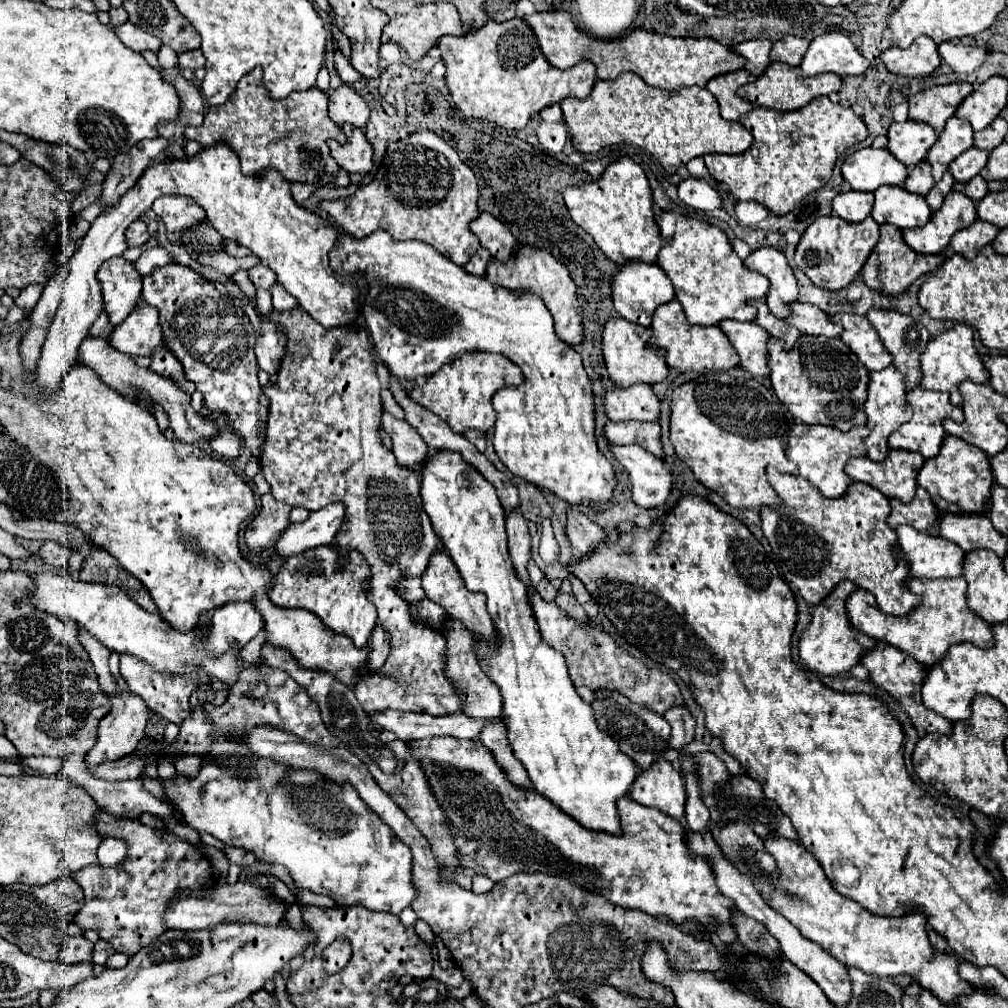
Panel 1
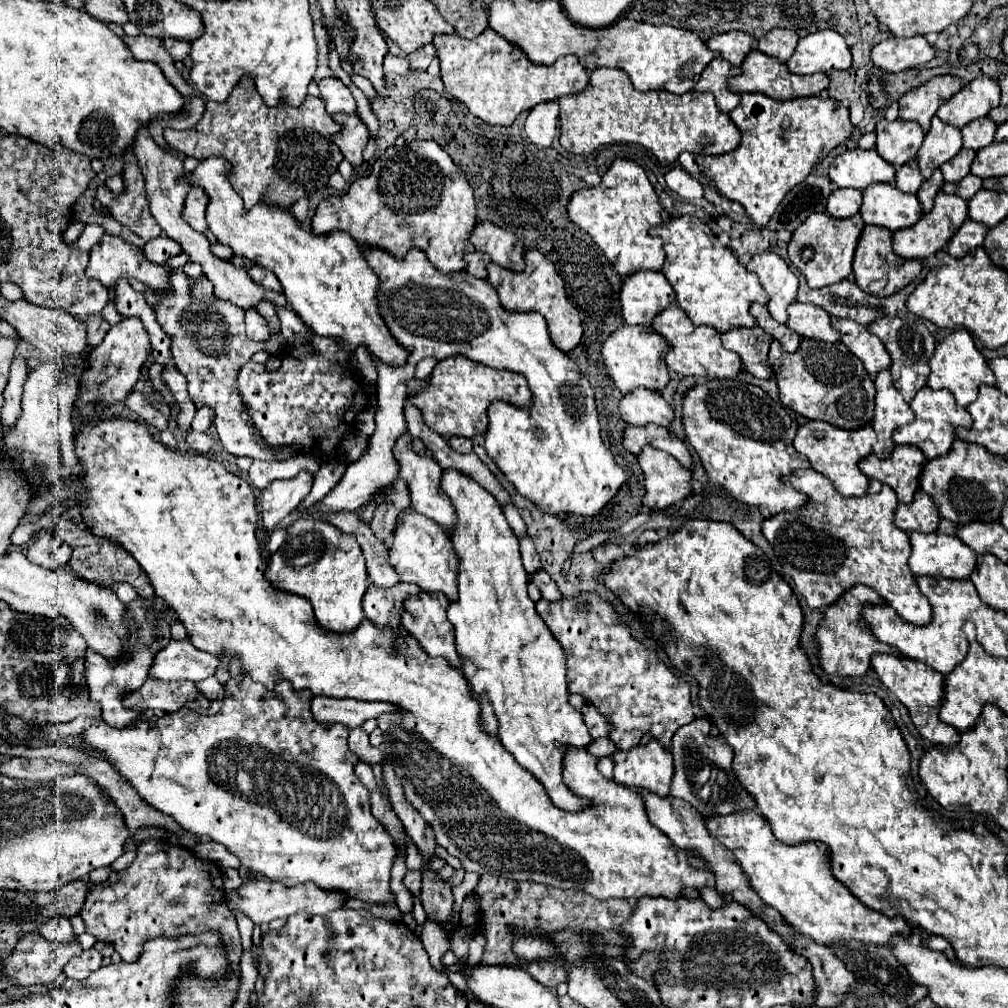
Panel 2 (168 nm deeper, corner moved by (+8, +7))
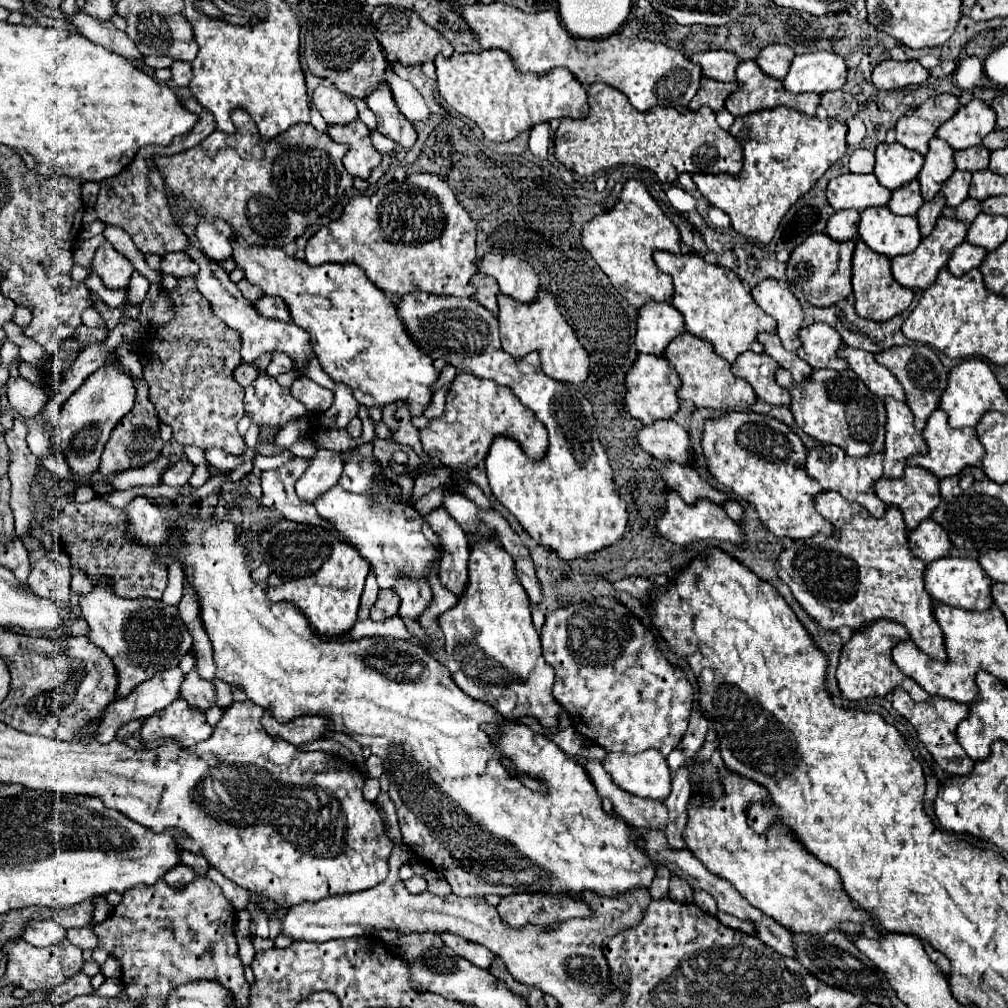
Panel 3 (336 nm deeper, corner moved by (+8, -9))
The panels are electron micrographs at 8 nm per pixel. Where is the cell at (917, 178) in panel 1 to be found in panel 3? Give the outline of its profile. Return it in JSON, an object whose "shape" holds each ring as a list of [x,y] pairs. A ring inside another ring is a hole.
{"shape":[[[912,180],[910,184],[898,188],[892,192],[892,198],[888,202],[888,208],[894,212],[894,214],[916,214],[918,208],[924,204],[924,198],[920,194],[920,184],[918,180]]]}

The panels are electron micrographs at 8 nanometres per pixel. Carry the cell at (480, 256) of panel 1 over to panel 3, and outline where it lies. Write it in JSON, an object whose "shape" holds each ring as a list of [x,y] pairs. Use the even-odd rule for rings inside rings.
{"shape":[[[478,272],[478,274],[474,274],[474,276],[472,276],[470,284],[476,288],[474,298],[476,298],[482,306],[486,306],[492,314],[498,314],[498,306],[496,306],[498,284],[496,284],[496,280],[494,280],[494,278],[490,278],[490,276],[484,276],[484,274],[480,274],[480,272]]]}

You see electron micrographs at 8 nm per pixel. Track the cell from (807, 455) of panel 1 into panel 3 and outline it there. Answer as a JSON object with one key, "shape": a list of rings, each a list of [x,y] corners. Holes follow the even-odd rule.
{"shape":[[[820,444],[808,452],[806,472],[812,478],[816,478],[820,482],[820,486],[824,486],[824,490],[840,492],[846,500],[864,506],[874,518],[878,518],[886,512],[886,504],[882,500],[878,500],[878,496],[874,496],[874,492],[872,492],[872,482],[882,476],[882,454],[868,454],[868,456],[852,458],[834,444]]]}

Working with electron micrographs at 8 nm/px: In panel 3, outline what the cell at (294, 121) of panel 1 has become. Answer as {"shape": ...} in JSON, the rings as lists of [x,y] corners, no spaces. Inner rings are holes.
{"shape":[[[236,108],[232,116],[236,126],[234,134],[214,130],[206,140],[190,150],[174,156],[154,156],[154,162],[164,174],[166,186],[172,190],[180,210],[194,208],[202,216],[222,218],[246,244],[276,248],[284,248],[288,242],[302,236],[308,226],[316,224],[328,212],[340,214],[340,200],[352,190],[352,176],[342,164],[346,144],[334,142],[326,132],[318,132],[312,124],[296,124],[272,140],[264,140],[244,108]]]}

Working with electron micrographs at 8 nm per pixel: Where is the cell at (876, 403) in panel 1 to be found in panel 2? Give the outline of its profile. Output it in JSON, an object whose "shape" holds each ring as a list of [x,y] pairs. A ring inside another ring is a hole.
{"shape":[[[888,370],[878,372],[874,384],[876,384],[876,410],[874,410],[872,426],[878,434],[874,454],[878,458],[888,458],[896,446],[892,440],[892,432],[904,424],[914,422],[914,412],[910,404],[902,400],[902,394],[894,388]]]}

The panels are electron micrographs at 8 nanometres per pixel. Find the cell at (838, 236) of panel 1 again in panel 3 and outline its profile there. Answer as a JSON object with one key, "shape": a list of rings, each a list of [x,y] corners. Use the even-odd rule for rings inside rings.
{"shape":[[[828,234],[808,236],[798,248],[792,250],[788,260],[788,282],[802,290],[806,300],[814,306],[832,306],[852,294],[852,252],[856,240],[838,242],[830,240]]]}

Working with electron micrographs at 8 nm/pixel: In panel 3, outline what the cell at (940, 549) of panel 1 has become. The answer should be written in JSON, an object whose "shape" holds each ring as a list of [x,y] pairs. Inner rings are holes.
{"shape":[[[944,556],[940,560],[934,560],[926,564],[924,570],[924,588],[926,592],[942,604],[964,608],[964,610],[986,610],[992,606],[990,598],[990,584],[992,580],[986,576],[982,566],[972,558],[956,558],[956,556]]]}

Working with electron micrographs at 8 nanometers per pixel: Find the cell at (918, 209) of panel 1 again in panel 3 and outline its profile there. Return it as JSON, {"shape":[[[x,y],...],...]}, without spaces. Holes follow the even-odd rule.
{"shape":[[[888,206],[866,208],[860,214],[858,234],[874,252],[888,258],[916,250],[922,240],[916,216],[898,216]]]}

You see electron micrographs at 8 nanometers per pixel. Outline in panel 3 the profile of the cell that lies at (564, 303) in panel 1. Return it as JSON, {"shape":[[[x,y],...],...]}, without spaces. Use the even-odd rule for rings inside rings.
{"shape":[[[540,286],[538,296],[530,304],[522,304],[506,294],[498,294],[498,322],[500,322],[500,338],[502,348],[516,358],[526,356],[528,352],[538,350],[542,370],[560,382],[584,382],[588,378],[588,352],[578,342],[574,330],[562,318],[554,296]]]}

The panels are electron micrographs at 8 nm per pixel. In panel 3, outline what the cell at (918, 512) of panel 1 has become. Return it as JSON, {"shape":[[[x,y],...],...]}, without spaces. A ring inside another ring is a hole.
{"shape":[[[932,518],[922,520],[918,528],[908,532],[908,544],[912,554],[924,562],[946,556],[952,546],[944,528],[940,528]]]}

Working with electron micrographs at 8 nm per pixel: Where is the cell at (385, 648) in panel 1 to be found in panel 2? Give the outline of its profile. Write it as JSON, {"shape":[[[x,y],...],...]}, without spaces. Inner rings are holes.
{"shape":[[[396,584],[392,588],[368,588],[362,600],[364,614],[374,624],[398,624],[402,602],[408,594],[418,594],[420,588],[414,584]]]}

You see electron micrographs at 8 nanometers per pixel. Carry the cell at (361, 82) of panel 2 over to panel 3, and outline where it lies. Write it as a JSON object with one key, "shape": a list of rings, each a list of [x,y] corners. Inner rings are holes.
{"shape":[[[372,130],[372,144],[378,152],[384,152],[384,154],[392,154],[396,148],[396,144],[390,138],[382,136],[378,130]]]}

